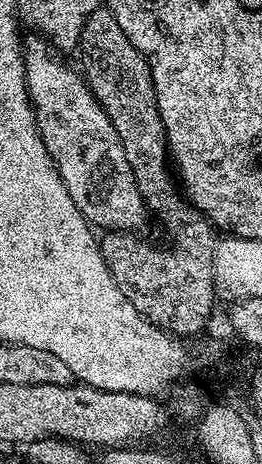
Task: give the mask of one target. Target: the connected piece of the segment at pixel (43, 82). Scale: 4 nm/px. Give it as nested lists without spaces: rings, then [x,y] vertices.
[[[29,38],[33,39],[24,40],[23,51],[25,84],[29,90],[29,101],[33,105],[31,119],[41,143],[47,145],[47,153],[57,166],[59,177],[63,177],[63,185],[67,185],[67,193],[71,193],[71,201],[75,201],[86,221],[90,224],[93,222],[97,227],[106,227],[103,228],[106,232],[140,232],[137,230],[144,225],[145,215],[147,216],[145,199],[135,181],[135,173],[131,173],[131,161],[127,161],[127,153],[123,149],[123,141],[119,141],[119,133],[115,133],[115,125],[111,125],[104,107],[99,105],[99,101],[91,93],[84,74],[80,70],[72,71],[67,64],[53,59],[54,52],[44,38]]]

